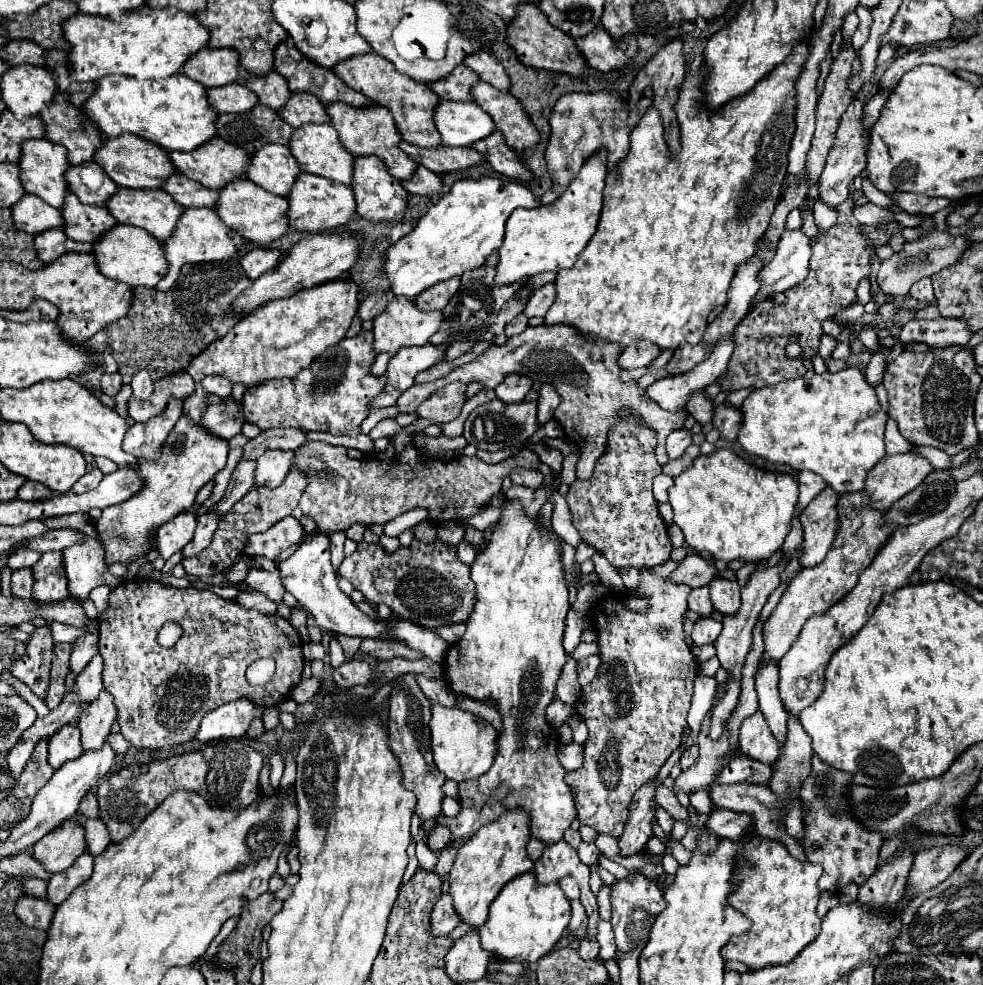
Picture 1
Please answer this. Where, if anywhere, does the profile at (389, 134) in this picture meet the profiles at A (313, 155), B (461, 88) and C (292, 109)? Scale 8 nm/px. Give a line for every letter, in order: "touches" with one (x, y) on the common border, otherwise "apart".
A: touches (339, 140)
B: apart
C: touches (326, 113)

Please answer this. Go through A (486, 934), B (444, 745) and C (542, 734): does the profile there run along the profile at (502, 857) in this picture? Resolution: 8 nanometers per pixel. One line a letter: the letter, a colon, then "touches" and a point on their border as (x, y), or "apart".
A: touches (498, 895)
B: apart
C: touches (498, 818)

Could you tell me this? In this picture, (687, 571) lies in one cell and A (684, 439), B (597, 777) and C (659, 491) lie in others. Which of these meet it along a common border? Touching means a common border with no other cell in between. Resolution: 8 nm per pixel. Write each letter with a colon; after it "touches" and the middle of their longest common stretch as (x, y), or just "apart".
A: apart
B: touches (680, 581)
C: apart

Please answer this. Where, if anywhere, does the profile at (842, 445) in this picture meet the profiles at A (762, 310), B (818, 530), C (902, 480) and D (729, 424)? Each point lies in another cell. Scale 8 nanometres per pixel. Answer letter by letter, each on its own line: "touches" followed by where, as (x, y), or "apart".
A: touches (779, 382)
B: touches (833, 488)
C: touches (870, 471)
D: touches (741, 423)

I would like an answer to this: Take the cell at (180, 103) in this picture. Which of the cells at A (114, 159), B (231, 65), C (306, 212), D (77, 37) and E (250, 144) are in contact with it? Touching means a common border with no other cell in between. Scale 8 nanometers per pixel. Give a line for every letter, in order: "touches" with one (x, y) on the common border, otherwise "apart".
A: touches (138, 136)
B: touches (192, 79)
C: apart
D: touches (167, 76)
E: touches (214, 125)

